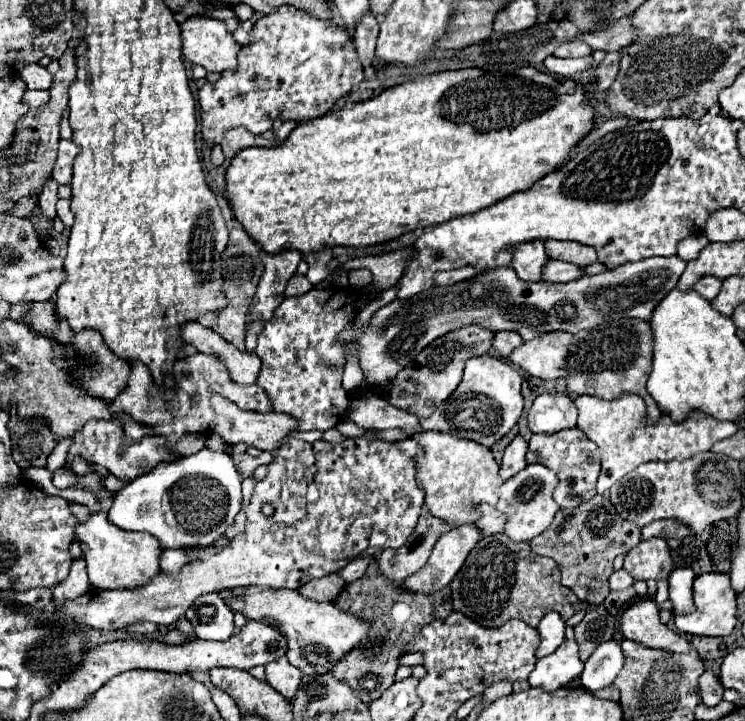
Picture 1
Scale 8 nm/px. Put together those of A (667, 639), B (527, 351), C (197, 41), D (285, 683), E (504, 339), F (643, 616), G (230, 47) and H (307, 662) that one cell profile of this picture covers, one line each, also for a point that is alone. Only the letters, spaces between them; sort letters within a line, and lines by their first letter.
A F
B
C G
D
E
H

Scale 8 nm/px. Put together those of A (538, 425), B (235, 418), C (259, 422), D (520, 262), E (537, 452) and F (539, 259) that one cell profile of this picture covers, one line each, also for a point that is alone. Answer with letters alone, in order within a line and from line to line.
A
B C
D F
E

